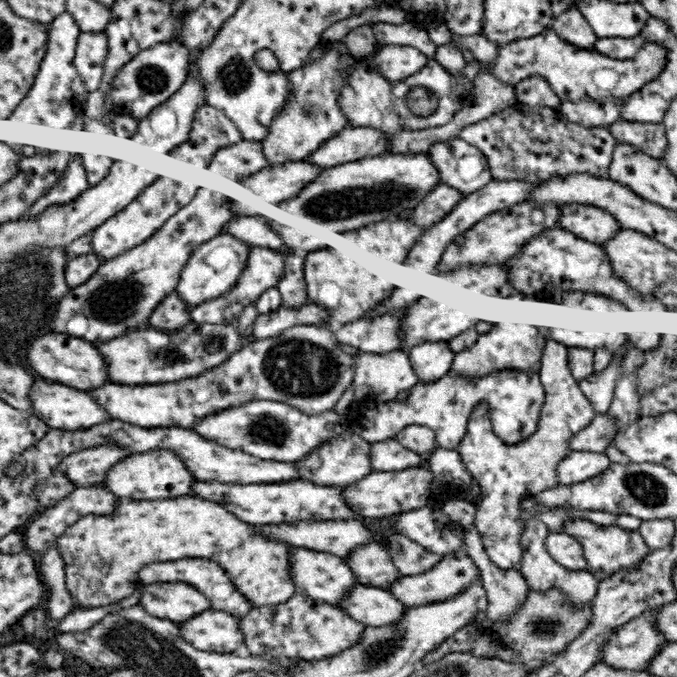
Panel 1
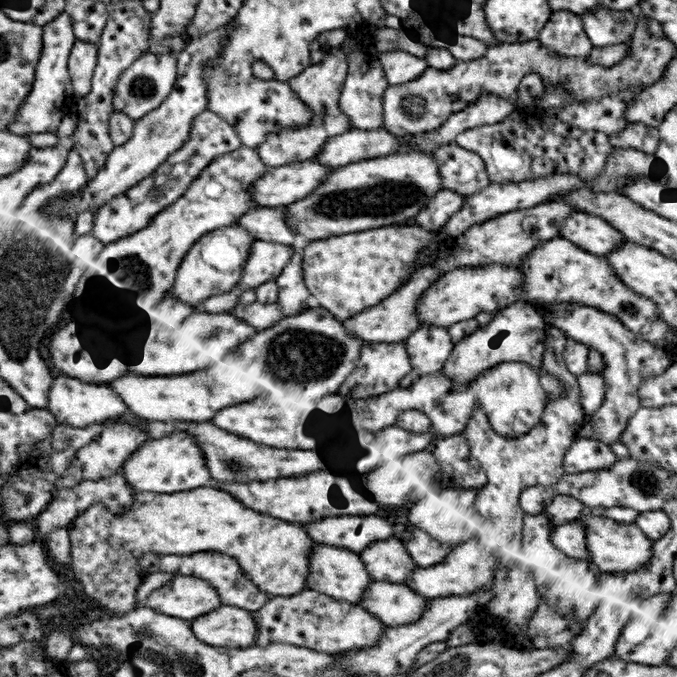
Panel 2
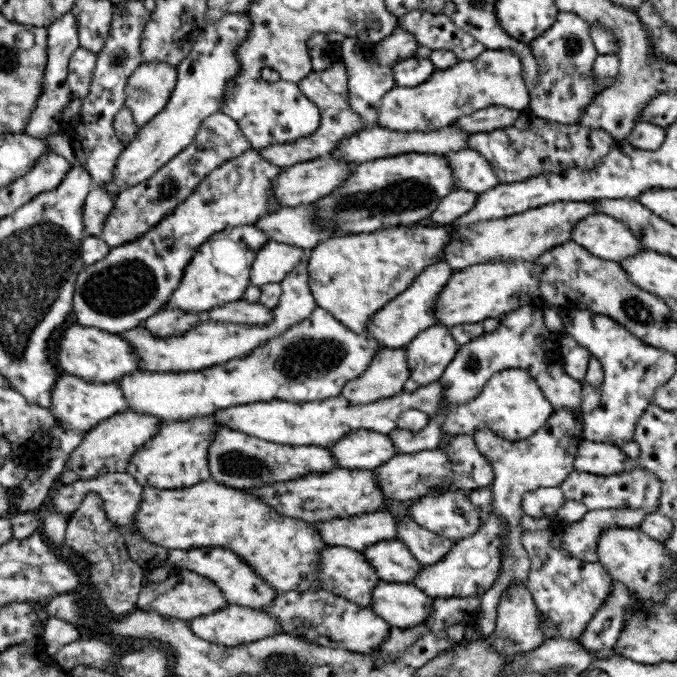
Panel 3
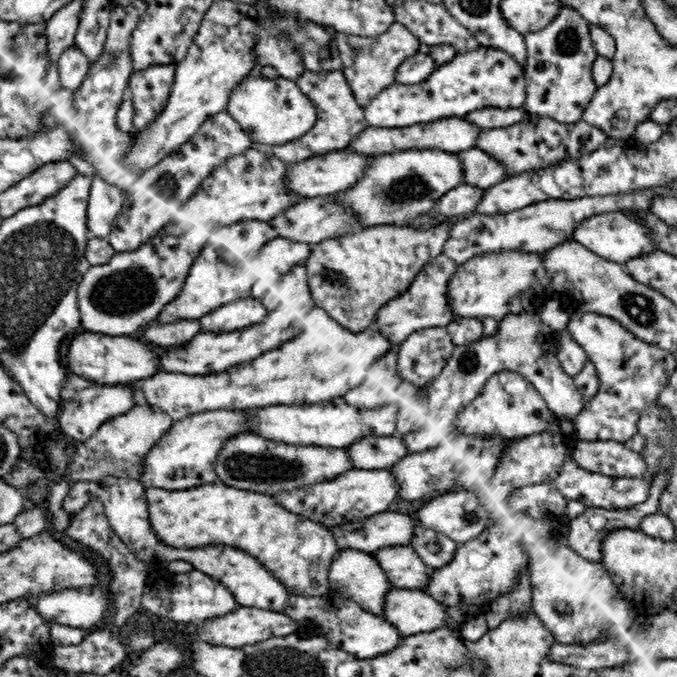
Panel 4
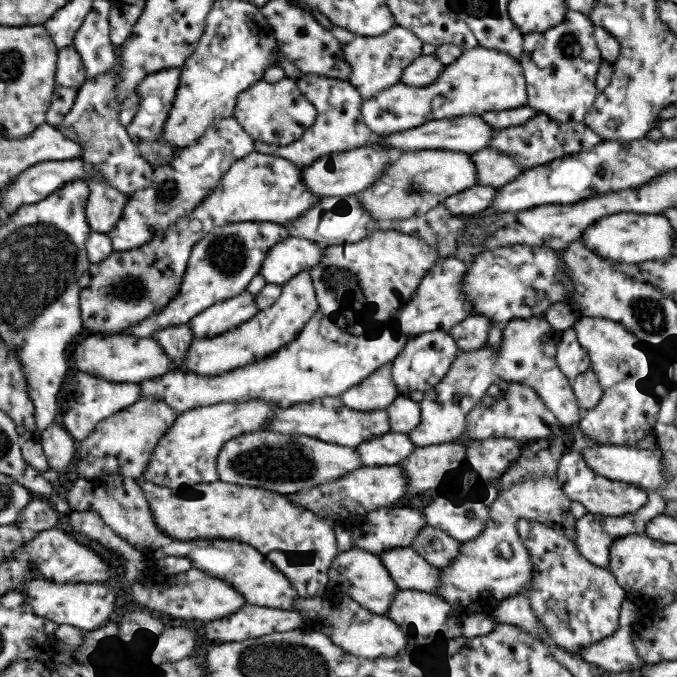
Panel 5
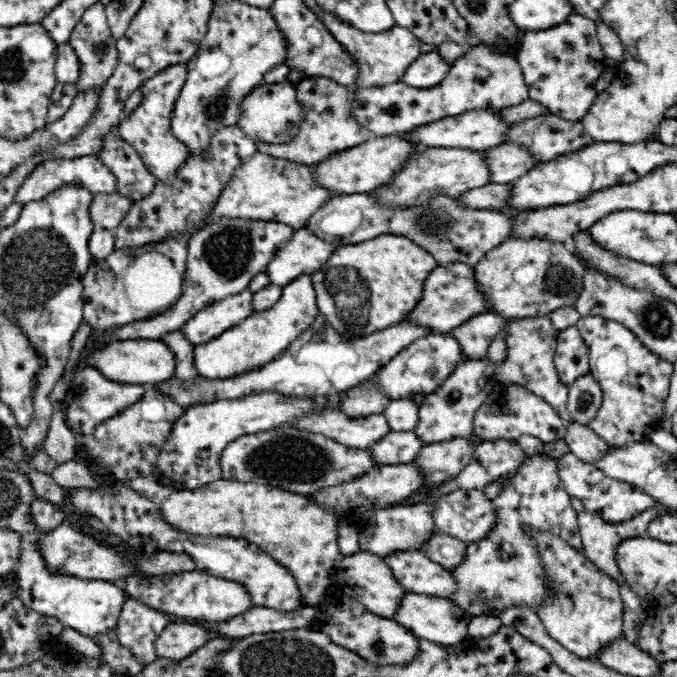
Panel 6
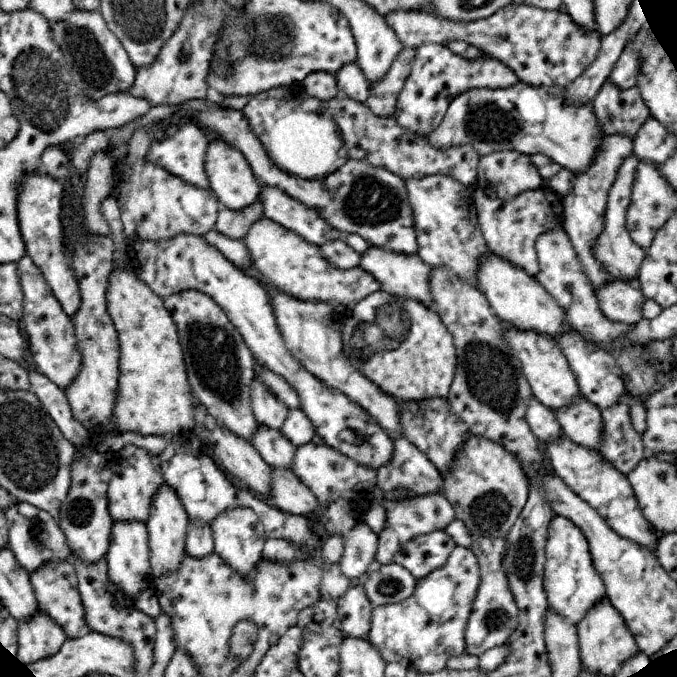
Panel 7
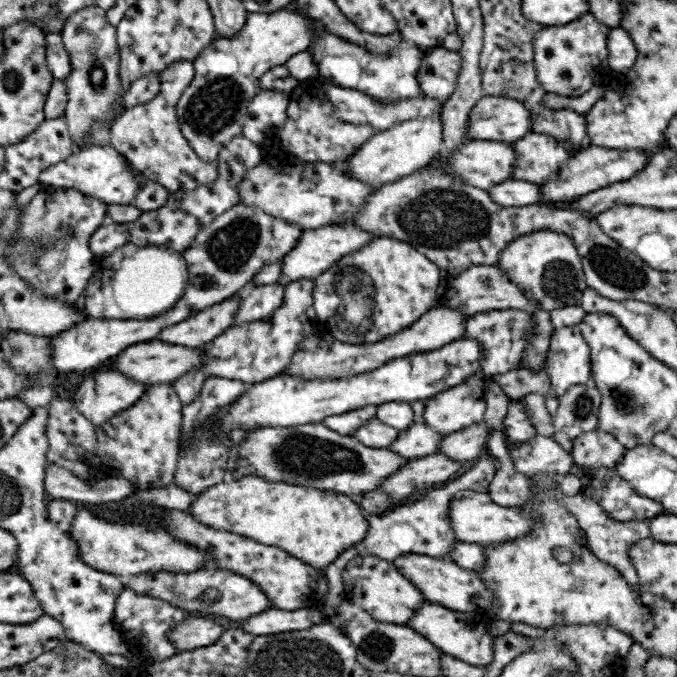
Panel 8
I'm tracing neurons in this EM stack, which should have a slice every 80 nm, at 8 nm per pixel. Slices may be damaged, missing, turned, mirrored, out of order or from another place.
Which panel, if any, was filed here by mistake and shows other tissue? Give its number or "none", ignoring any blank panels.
none

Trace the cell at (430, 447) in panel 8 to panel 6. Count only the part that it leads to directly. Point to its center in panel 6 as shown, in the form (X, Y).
(397, 447)

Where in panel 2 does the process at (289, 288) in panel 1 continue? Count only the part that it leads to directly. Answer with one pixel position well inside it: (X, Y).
(291, 298)

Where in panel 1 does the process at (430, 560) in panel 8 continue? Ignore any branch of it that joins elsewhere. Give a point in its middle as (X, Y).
(370, 564)

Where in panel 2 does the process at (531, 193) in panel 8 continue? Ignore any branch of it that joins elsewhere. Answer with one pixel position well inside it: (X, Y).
(437, 211)

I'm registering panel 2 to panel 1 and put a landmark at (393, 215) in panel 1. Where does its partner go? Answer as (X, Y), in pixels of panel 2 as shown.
(387, 221)

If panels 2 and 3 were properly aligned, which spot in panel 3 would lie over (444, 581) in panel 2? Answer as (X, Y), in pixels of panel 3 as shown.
(440, 579)

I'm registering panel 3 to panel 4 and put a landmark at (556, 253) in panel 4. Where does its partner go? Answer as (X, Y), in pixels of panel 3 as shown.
(558, 255)

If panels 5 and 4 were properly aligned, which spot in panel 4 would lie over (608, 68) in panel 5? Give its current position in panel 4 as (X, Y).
(606, 66)

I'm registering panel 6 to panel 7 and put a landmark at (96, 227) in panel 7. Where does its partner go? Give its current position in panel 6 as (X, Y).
(130, 505)

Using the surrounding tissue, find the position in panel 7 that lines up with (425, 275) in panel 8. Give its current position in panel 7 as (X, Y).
(434, 387)

